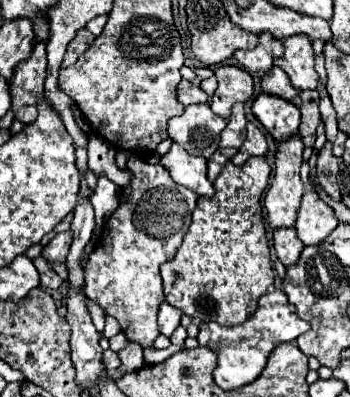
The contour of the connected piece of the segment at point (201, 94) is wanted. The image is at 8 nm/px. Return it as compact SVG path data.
M181 81L177 87L177 97L183 105L193 105L193 103L207 103L209 97L201 87L195 87L189 81Z

